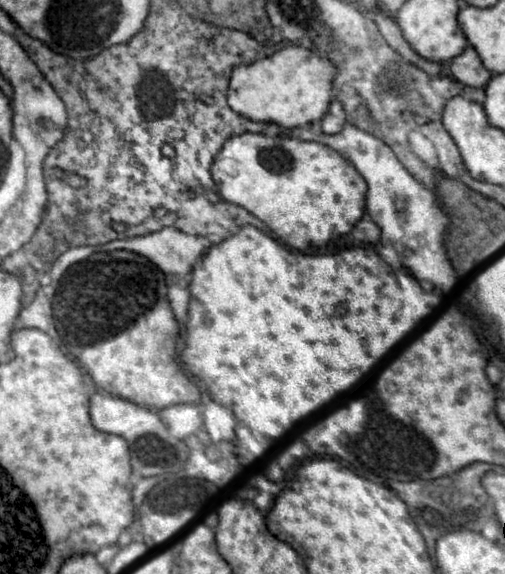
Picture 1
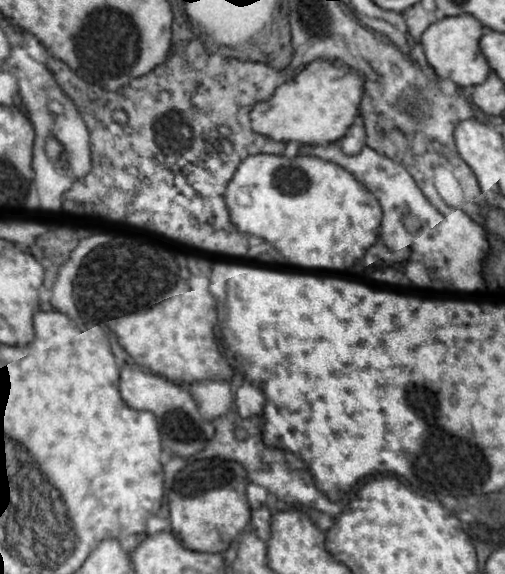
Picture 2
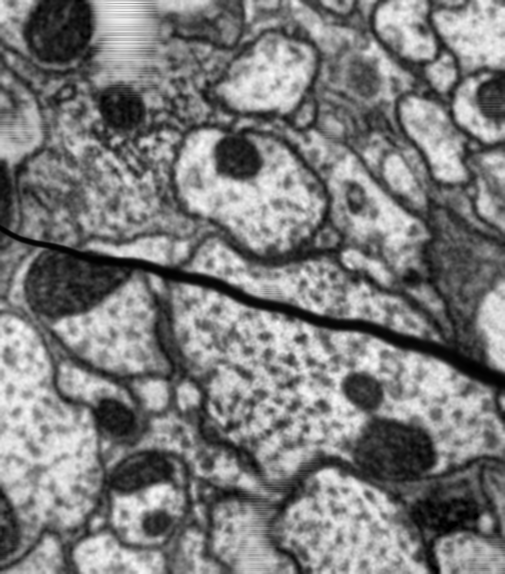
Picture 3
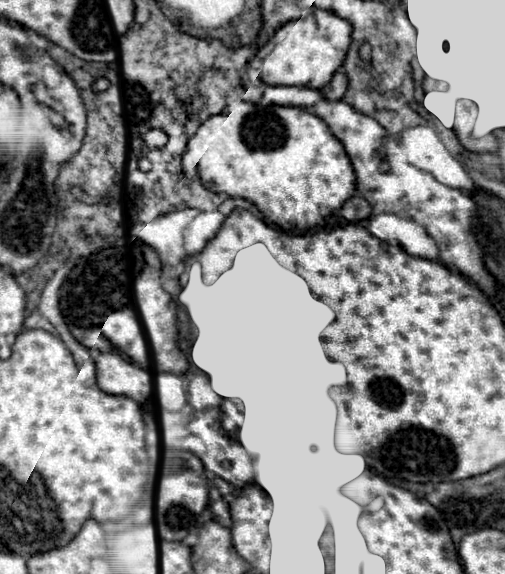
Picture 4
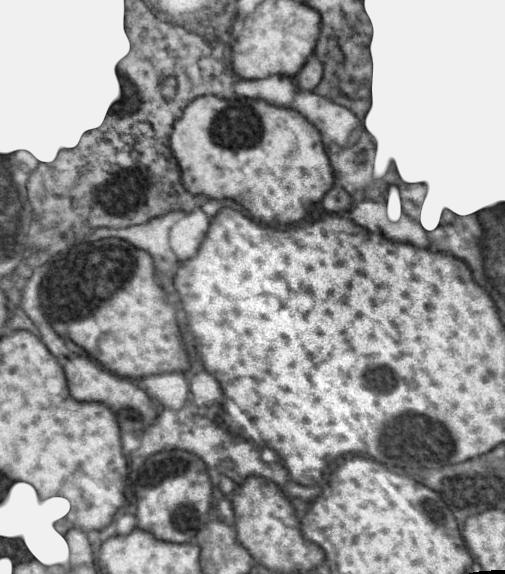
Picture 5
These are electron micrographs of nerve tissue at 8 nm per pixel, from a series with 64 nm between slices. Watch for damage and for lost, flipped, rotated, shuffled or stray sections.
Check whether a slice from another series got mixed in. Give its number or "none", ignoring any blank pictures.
none

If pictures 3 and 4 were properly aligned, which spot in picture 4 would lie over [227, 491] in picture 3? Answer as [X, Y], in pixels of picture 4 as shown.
[248, 490]

